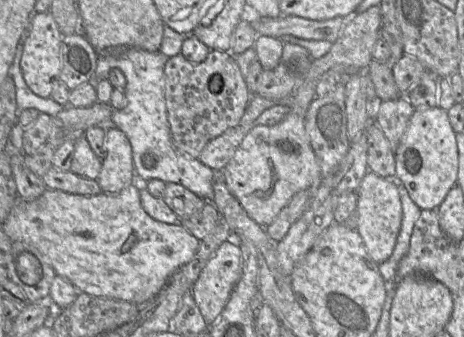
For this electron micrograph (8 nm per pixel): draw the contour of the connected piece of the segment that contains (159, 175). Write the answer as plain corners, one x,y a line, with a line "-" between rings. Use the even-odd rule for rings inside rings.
126,48
120,55
99,55
95,79
107,78
112,68
120,69
126,77
126,106
113,112
112,125
123,131
130,141
136,177
177,183
205,201
212,201
213,183
222,171
215,171
199,159
181,153
172,142
165,100
164,69
168,59
160,51
148,52
139,48

